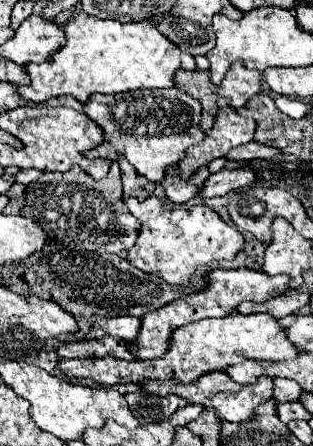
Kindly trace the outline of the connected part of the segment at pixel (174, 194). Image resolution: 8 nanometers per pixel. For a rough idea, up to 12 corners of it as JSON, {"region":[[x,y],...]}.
{"region":[[202,167],[188,179],[168,173],[160,183],[170,203],[186,203],[208,177]]}

